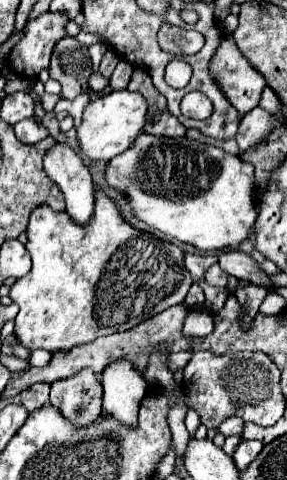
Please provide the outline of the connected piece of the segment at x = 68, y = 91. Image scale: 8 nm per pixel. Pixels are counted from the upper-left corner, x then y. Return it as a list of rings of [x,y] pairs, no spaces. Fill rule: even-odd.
[[[63,37],[61,43],[55,45],[51,55],[49,73],[55,81],[61,83],[63,99],[75,99],[81,93],[89,93],[91,101],[99,99],[101,93],[89,89],[87,81],[93,75],[91,57],[85,45],[79,45],[73,37]]]

